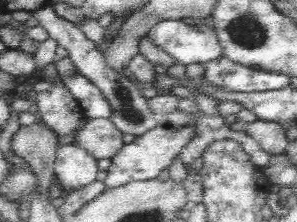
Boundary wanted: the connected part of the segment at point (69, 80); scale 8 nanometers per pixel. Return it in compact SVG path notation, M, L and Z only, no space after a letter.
M76 72L73 76L66 76L61 80L72 96L78 100L85 117L110 120L112 106L104 99L98 87L88 78Z

